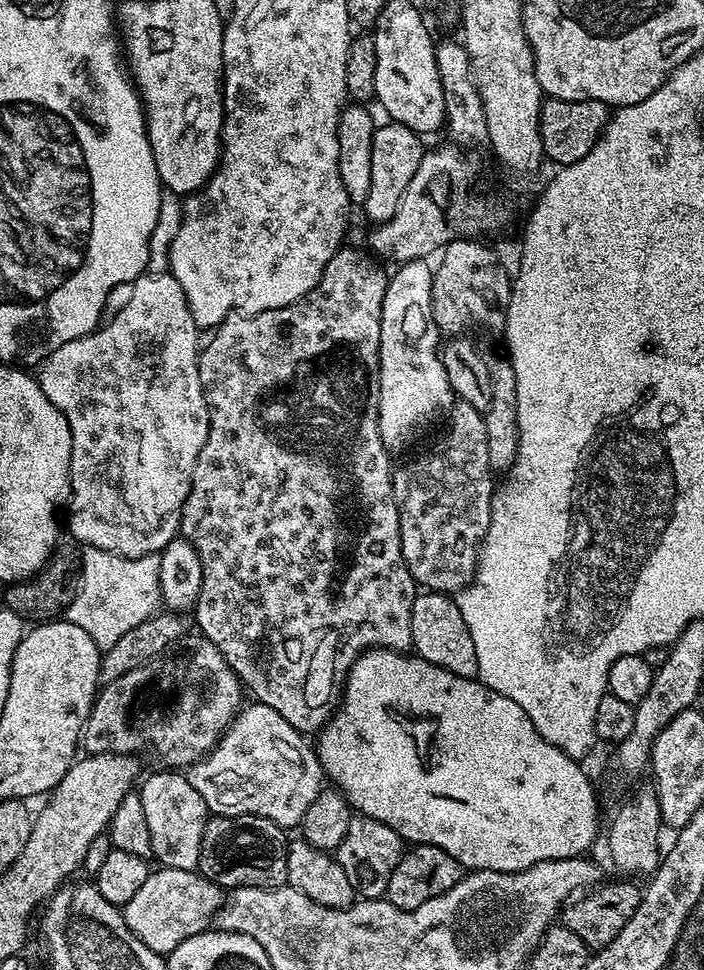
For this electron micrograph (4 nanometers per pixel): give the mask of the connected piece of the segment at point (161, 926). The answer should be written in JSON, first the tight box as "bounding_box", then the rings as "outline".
{"bounding_box":[122,866,226,954],"outline":[[[160,866],[149,871],[145,884],[138,889],[138,894],[134,894],[134,898],[130,898],[130,902],[122,905],[122,911],[126,926],[130,926],[139,940],[146,942],[150,950],[167,954],[186,942],[186,938],[209,931],[225,900],[226,896],[220,885],[211,884],[199,871]]]}

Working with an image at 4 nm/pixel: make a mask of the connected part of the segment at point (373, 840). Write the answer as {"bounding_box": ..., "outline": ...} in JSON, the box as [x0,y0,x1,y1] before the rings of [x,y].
{"bounding_box":[335,815,406,900],"outline":[[[353,815],[350,830],[346,830],[346,838],[335,850],[336,861],[342,866],[346,878],[350,882],[353,893],[366,900],[379,900],[387,893],[390,876],[404,857],[406,841],[390,826],[378,822],[369,816]]]}

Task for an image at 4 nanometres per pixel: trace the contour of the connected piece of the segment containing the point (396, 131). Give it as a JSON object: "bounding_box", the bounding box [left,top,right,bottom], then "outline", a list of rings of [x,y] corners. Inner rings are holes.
{"bounding_box":[362,122,426,225],"outline":[[[384,122],[377,127],[374,134],[374,150],[370,150],[370,190],[366,193],[366,202],[362,205],[362,212],[372,219],[373,225],[385,224],[398,210],[398,202],[404,200],[406,186],[410,186],[410,178],[418,174],[418,166],[426,151],[426,145],[420,140],[423,140],[421,133],[395,122]]]}

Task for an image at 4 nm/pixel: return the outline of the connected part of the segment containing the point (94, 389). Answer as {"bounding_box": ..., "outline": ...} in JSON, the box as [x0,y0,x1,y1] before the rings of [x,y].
{"bounding_box":[38,270,208,558],"outline":[[[161,270],[151,276],[145,274],[128,284],[119,284],[108,295],[104,307],[102,323],[90,334],[82,338],[74,338],[74,342],[66,342],[66,346],[58,346],[51,352],[38,368],[38,379],[46,398],[62,410],[66,422],[70,422],[72,435],[72,457],[70,458],[70,486],[72,497],[66,505],[66,528],[72,531],[71,539],[77,545],[106,550],[110,554],[118,554],[126,558],[139,556],[155,556],[177,539],[182,518],[182,506],[190,494],[190,482],[194,478],[194,462],[198,462],[198,454],[202,454],[202,446],[206,446],[208,433],[208,407],[202,390],[202,382],[198,374],[200,361],[198,349],[202,344],[202,336],[198,331],[194,318],[188,309],[186,294],[182,294],[182,286],[178,286],[178,278]]]}

